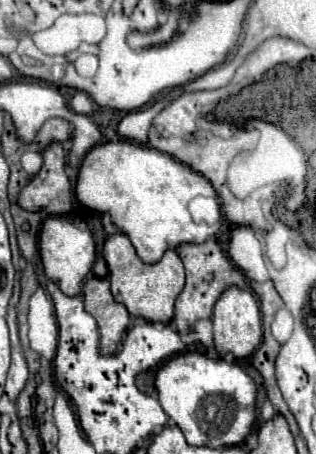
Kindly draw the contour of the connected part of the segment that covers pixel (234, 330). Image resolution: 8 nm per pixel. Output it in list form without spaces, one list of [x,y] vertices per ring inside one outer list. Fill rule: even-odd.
[[[230,287],[214,305],[212,313],[212,325],[214,325],[214,347],[220,357],[234,355],[234,359],[244,359],[256,351],[262,339],[262,323],[260,323],[260,309],[254,299],[254,295],[246,289]]]

